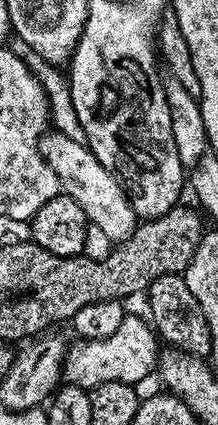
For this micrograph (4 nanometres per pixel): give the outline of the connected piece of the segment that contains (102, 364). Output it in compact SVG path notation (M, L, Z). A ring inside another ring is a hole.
M127 315L120 323L120 328L108 339L87 341L81 347L82 357L74 361L74 365L67 364L64 377L69 384L79 385L87 391L95 389L100 383L128 383L137 386L151 372L155 372L160 356L160 341L152 328L151 322L145 316L134 317Z

